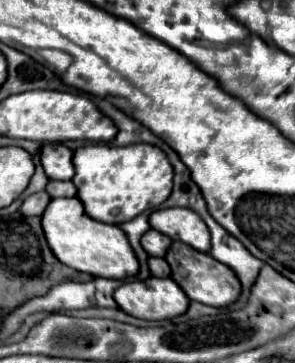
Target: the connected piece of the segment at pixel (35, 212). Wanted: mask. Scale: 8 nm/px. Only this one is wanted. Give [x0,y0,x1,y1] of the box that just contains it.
[20,192,50,216]

